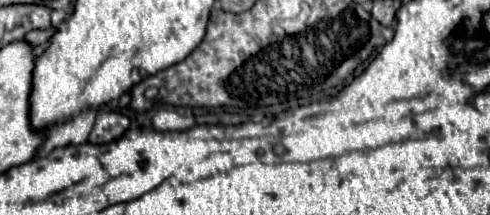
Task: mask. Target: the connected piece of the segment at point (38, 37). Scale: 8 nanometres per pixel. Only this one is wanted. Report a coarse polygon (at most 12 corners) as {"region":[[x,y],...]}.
{"region":[[54,26],[46,30],[32,30],[26,34],[26,42],[36,48],[36,54],[50,44]]}

